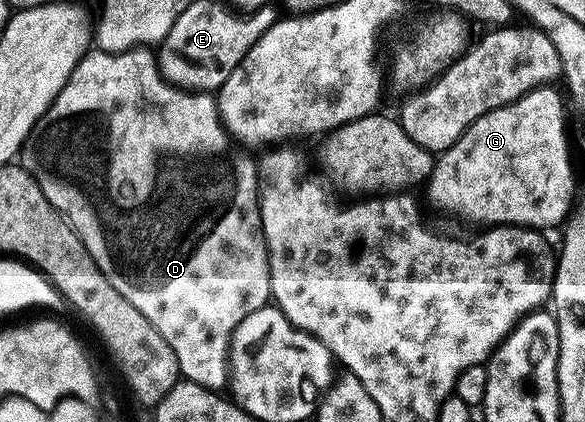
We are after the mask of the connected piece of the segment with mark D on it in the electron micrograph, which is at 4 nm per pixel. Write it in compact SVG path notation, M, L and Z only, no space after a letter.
M130 49L127 51L90 50L77 62L67 85L55 97L55 101L45 111L37 126L25 140L23 166L37 176L37 184L43 189L49 204L64 215L87 249L89 256L109 280L122 289L134 287L141 295L128 296L131 305L159 329L159 337L171 345L171 353L177 358L178 372L188 382L198 383L200 387L217 389L227 379L227 358L229 340L233 330L243 321L243 317L254 315L260 307L270 302L269 253L266 251L265 236L259 233L259 178L257 167L240 150L229 148L230 138L219 124L217 105L209 93L190 93L177 87L170 87L161 78L155 55L149 49Z

